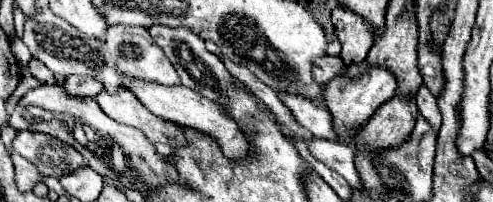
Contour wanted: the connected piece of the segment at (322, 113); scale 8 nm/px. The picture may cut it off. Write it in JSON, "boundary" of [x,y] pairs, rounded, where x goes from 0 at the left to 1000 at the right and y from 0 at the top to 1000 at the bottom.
{"boundary":[[[568,460],[568,490],[592,550],[596,589],[604,589],[604,609],[613,629],[621,629],[637,678],[653,678],[653,688],[669,688],[669,698],[686,688],[686,658],[677,639],[673,579],[669,579],[661,530],[649,530],[649,520],[609,480],[609,470]]]}

